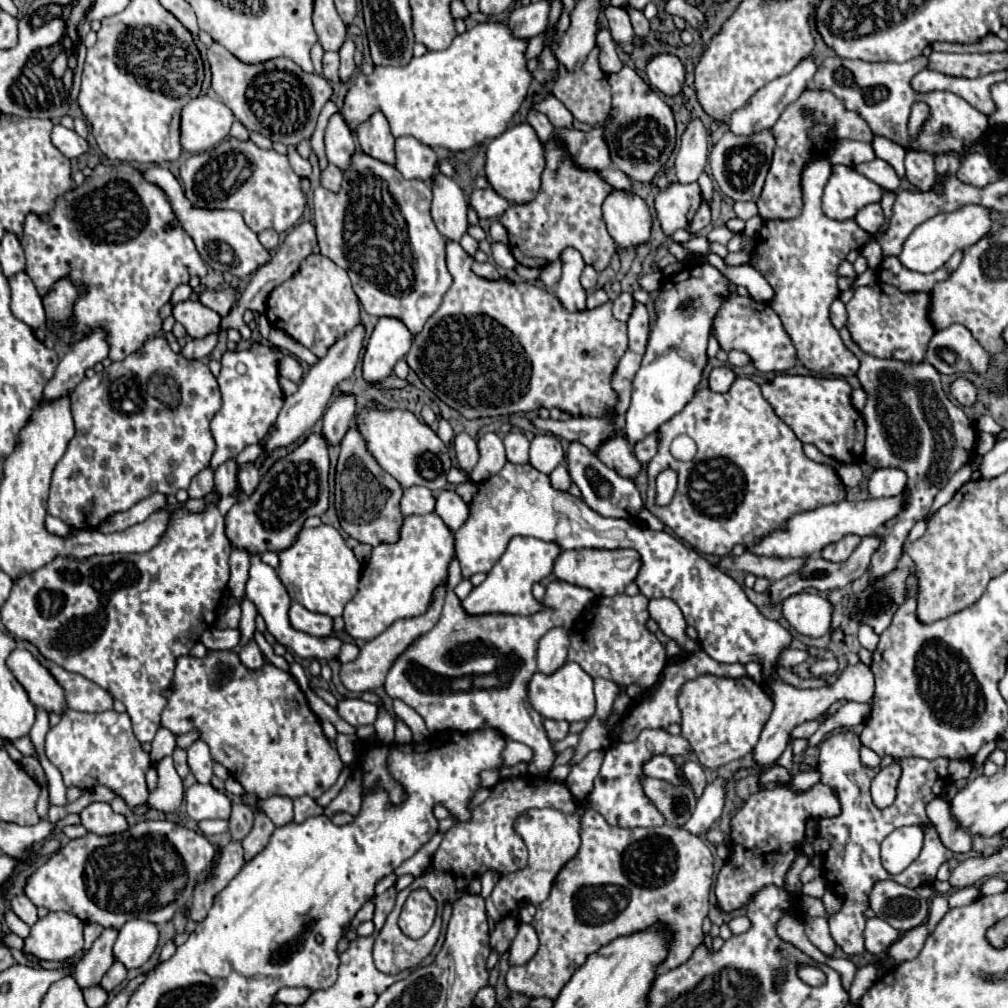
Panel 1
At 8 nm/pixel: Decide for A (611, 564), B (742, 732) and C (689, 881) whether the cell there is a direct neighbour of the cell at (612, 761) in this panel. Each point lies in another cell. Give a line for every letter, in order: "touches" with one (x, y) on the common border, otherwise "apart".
A: apart
B: touches (687, 741)
C: touches (617, 824)

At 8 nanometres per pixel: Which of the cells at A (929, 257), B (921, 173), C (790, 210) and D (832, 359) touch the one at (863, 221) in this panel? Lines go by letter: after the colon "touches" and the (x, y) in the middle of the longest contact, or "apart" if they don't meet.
A: apart
B: apart
C: apart
D: touches (862, 228)

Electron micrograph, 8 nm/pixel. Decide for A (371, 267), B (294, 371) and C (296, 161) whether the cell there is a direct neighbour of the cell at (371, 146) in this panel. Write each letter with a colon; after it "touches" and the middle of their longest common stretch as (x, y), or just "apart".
A: touches (375, 158)
B: apart
C: apart

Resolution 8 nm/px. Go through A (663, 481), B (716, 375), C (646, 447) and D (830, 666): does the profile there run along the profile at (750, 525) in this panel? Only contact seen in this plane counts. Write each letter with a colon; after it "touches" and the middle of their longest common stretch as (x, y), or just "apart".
A: touches (674, 491)
B: touches (725, 390)
C: touches (658, 446)
D: apart

